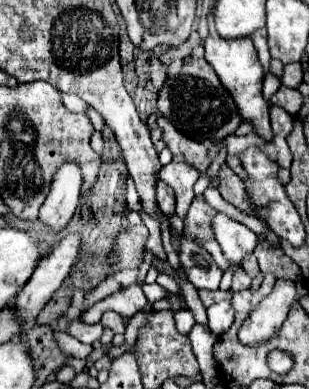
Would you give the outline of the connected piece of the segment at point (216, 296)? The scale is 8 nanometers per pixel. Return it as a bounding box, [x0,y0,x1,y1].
[198,290,231,308]

